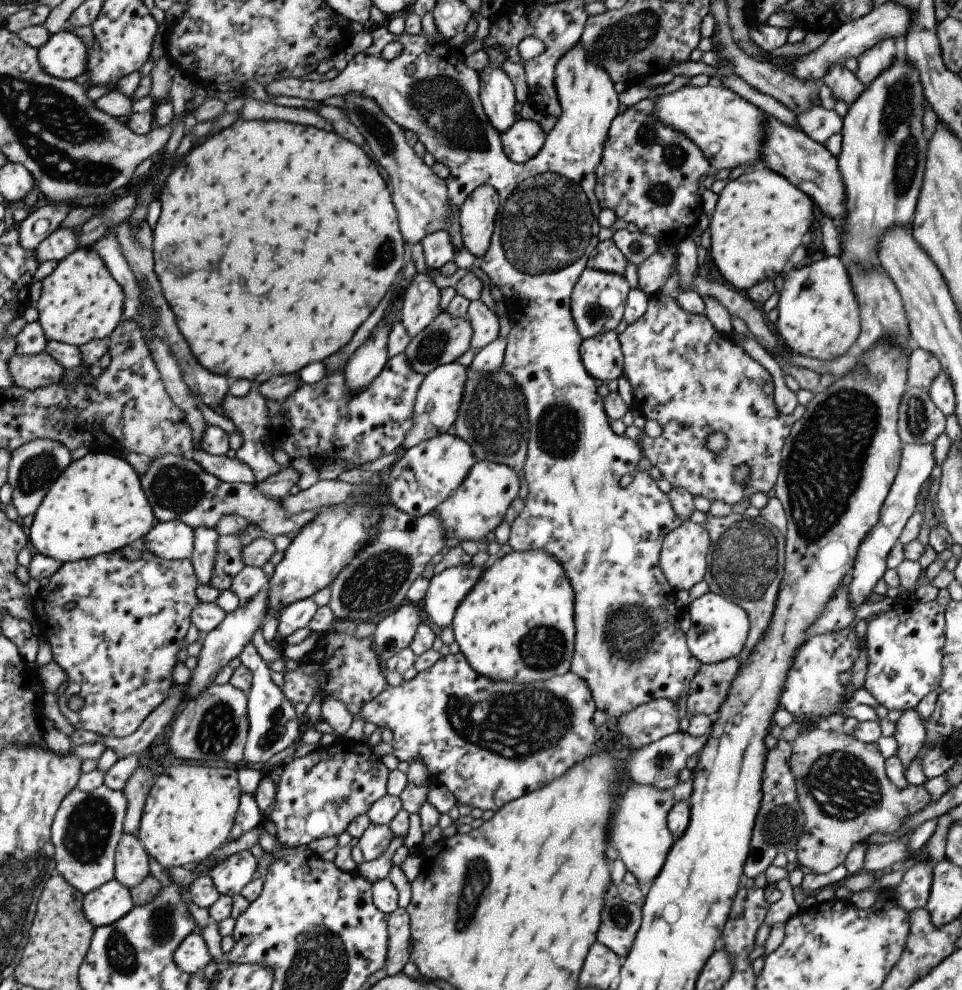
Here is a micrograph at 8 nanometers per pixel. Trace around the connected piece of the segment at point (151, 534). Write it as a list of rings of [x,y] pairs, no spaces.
[[[165,521],[153,528],[137,543],[141,552],[148,550],[160,559],[183,560],[192,555],[193,531],[183,521]]]

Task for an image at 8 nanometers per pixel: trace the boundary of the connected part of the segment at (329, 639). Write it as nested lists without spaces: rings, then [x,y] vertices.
[[[335,619],[328,629],[319,633],[318,639],[307,655],[298,660],[294,670],[283,675],[281,692],[291,703],[298,724],[303,724],[305,708],[313,696],[319,695],[321,702],[328,698],[338,698],[353,719],[366,702],[384,690],[382,663],[371,647],[370,637],[355,638],[352,635],[356,623]]]

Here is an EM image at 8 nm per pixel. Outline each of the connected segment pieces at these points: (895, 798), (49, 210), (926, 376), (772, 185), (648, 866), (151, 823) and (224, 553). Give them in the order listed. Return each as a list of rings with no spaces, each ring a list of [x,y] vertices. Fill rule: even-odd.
[[[803,725],[791,743],[790,771],[796,786],[796,799],[804,814],[803,832],[794,848],[797,862],[812,873],[825,874],[841,864],[855,844],[867,842],[874,832],[889,835],[901,828],[904,818],[925,808],[931,798],[923,785],[898,788],[885,775],[885,763],[875,743],[864,743],[851,735],[821,726]]]
[[[48,203],[32,212],[19,226],[22,245],[29,250],[36,250],[51,233],[62,226],[71,209],[68,204]]]
[[[919,347],[913,348],[908,356],[906,386],[927,390],[940,369],[939,361],[935,355]]]
[[[757,166],[757,168],[748,169],[734,180],[728,180],[718,194],[717,203],[708,224],[709,256],[725,282],[737,290],[747,290],[763,281],[773,281],[776,276],[782,274],[783,264],[787,262],[793,250],[801,244],[801,236],[809,231],[814,217],[811,199],[795,188],[795,185],[784,176],[774,173],[767,167]]]
[[[692,778],[679,781],[673,788],[658,791],[654,786],[634,783],[623,794],[617,796],[617,808],[613,812],[613,822],[608,825],[608,838],[617,850],[618,859],[624,864],[639,885],[649,886],[665,862],[674,838],[666,827],[666,814],[674,802],[687,801],[691,794]]]
[[[171,765],[157,775],[144,798],[137,837],[143,840],[146,852],[165,868],[201,863],[228,840],[240,793],[234,768]]]
[[[247,523],[242,533],[218,535],[214,565],[208,584],[215,590],[230,588],[233,577],[245,566],[240,552],[259,536],[261,529],[256,524]]]

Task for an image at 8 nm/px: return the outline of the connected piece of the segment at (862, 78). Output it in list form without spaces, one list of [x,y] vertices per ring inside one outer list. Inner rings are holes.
[[[883,39],[871,49],[864,50],[857,58],[855,78],[863,85],[868,85],[894,59],[894,39]]]

